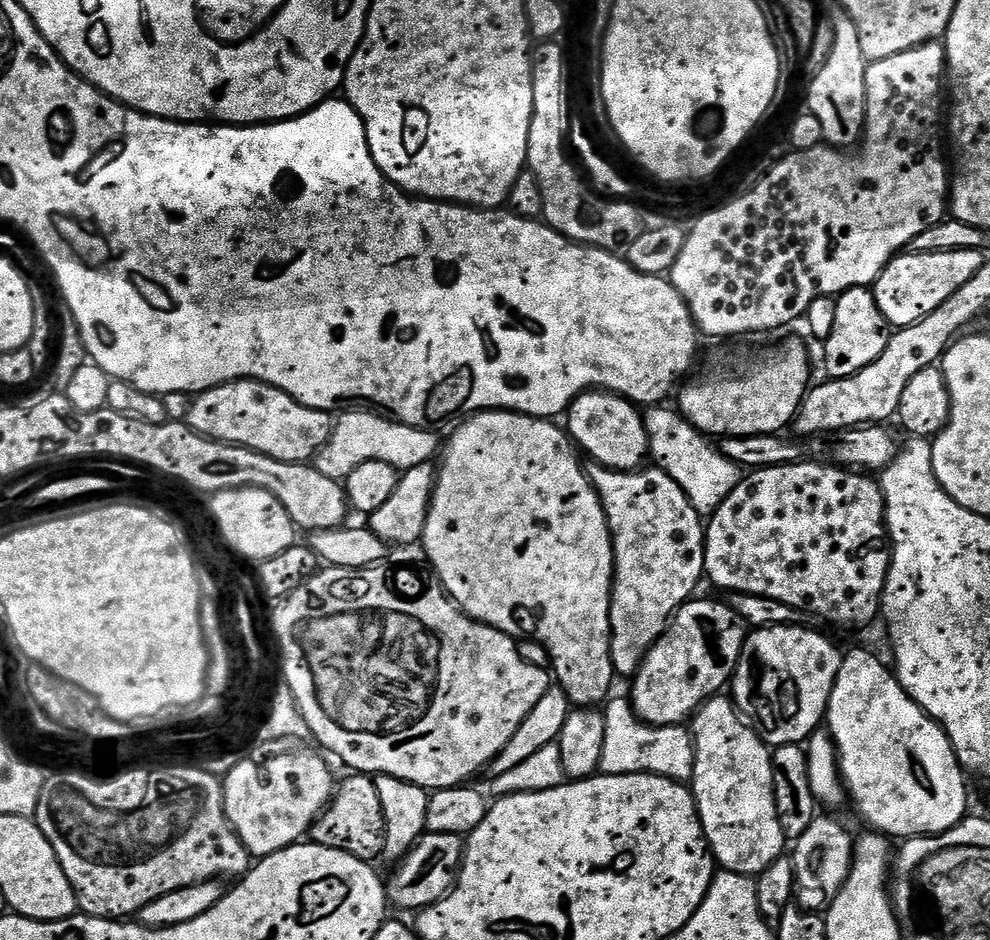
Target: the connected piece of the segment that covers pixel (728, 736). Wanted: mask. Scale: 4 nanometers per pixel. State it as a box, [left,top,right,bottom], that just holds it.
[690,694,786,877]

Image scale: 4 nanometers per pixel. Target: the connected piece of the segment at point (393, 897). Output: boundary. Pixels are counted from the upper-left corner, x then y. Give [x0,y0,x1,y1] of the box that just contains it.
[386,831,465,910]

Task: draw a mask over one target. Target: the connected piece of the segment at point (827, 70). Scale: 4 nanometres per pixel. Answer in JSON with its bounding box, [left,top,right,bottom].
[806,14,869,150]

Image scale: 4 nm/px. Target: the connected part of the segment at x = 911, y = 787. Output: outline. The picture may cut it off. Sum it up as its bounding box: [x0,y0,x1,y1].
[826,652,968,838]

